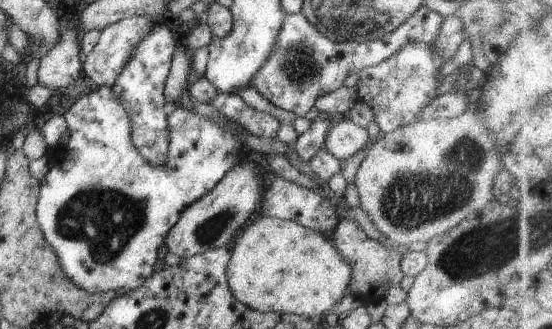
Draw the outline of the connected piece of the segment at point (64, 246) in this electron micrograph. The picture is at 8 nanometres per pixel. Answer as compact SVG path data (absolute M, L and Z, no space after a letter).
M100 87L96 91L92 91L92 93L83 95L80 99L76 97L76 101L68 106L63 118L66 120L69 130L68 141L62 147L50 149L48 153L48 172L40 182L36 208L40 231L42 231L46 241L58 256L64 275L70 281L73 281L76 287L91 294L104 294L107 291L115 292L118 289L124 289L126 292L132 291L144 285L144 282L155 272L156 263L159 261L158 249L165 243L168 231L176 225L176 222L180 219L180 214L198 198L204 197L204 194L208 193L228 173L228 170L236 165L235 162L243 151L243 145L246 144L239 139L239 135L236 135L237 128L239 128L237 124L234 131L226 121L214 120L214 116L206 117L195 110L182 108L181 105L174 106L168 109L167 115L170 127L168 159L166 159L164 165L148 165L148 161L144 161L144 158L132 143L132 117L130 117L130 111L122 105L120 97L116 97L116 91L112 91L112 87Z

